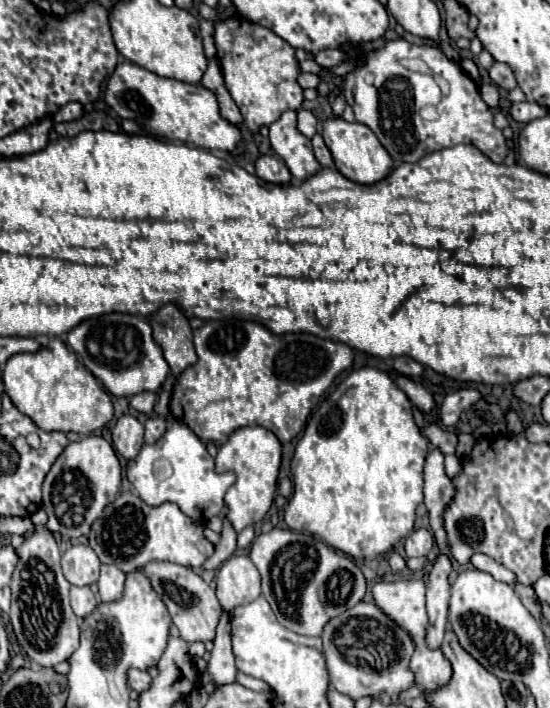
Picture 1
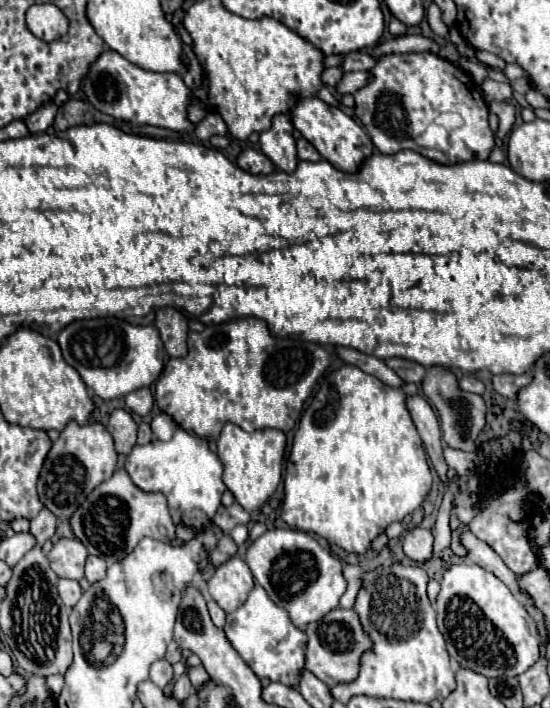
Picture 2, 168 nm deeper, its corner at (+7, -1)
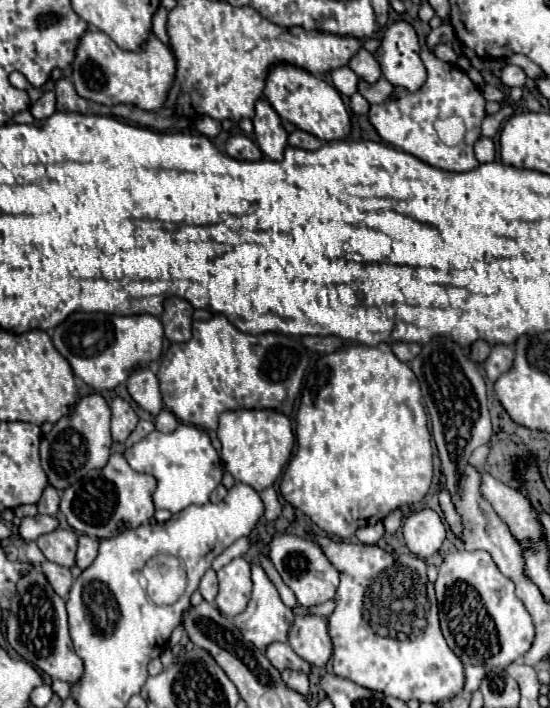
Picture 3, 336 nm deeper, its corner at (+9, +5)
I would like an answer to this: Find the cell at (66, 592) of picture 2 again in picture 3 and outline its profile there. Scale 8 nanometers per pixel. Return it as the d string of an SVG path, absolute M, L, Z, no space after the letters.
M44 561L44 563L42 563L42 571L44 571L48 583L52 585L52 589L54 589L62 599L66 599L70 587L72 587L70 569L68 569L68 567L62 567L62 565L56 565L56 563L52 563L52 561Z

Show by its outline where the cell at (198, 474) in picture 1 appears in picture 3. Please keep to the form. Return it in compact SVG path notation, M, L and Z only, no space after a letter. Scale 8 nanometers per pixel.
M180 423L174 433L152 431L132 447L124 451L126 461L138 473L148 473L158 481L158 487L152 495L156 509L166 509L178 513L188 505L204 505L210 499L210 493L222 481L222 463L216 449L210 443L210 437L204 429Z

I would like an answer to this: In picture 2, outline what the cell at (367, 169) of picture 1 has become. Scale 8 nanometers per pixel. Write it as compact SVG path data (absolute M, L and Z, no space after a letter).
M300 97L290 111L290 117L294 127L318 149L322 159L332 163L336 169L342 169L344 173L354 173L354 169L358 169L358 165L362 165L362 161L374 153L374 145L366 131L338 107L330 107L318 97Z

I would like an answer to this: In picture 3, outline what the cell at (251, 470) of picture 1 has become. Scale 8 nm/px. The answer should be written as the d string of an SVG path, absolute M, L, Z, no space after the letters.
M272 409L224 411L220 415L218 439L222 443L220 457L226 471L230 471L236 481L252 485L256 491L270 487L278 479L294 449L294 433L290 419L284 413Z

